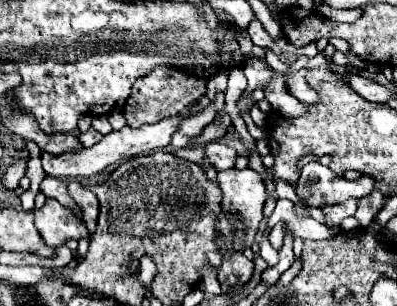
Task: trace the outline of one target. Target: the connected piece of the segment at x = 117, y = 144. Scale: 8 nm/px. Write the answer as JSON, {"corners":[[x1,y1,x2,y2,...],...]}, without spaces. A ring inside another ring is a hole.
{"corners":[[175,115,169,119,161,119,161,123,149,125,149,127,141,127,141,129,133,129,133,127,123,127,121,131,113,131,109,135,105,135,97,145,89,147,89,149,81,149,81,151,71,151,71,153,63,153,63,155,49,155,43,153,41,161,43,161,43,171,47,177,91,177,95,173,101,173,105,167,119,163,123,159,135,157,135,155,145,155,151,151,157,151,165,145,169,145,173,131,177,131,177,127,181,125,185,117]]}

